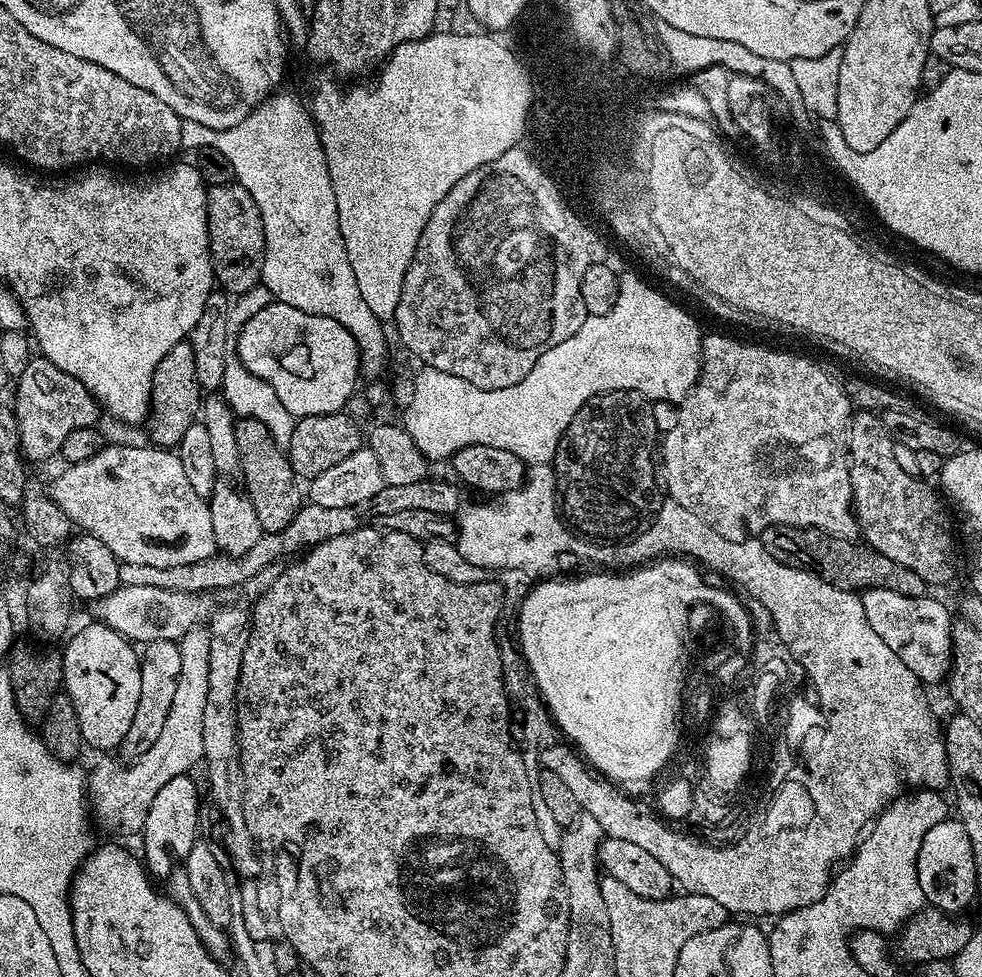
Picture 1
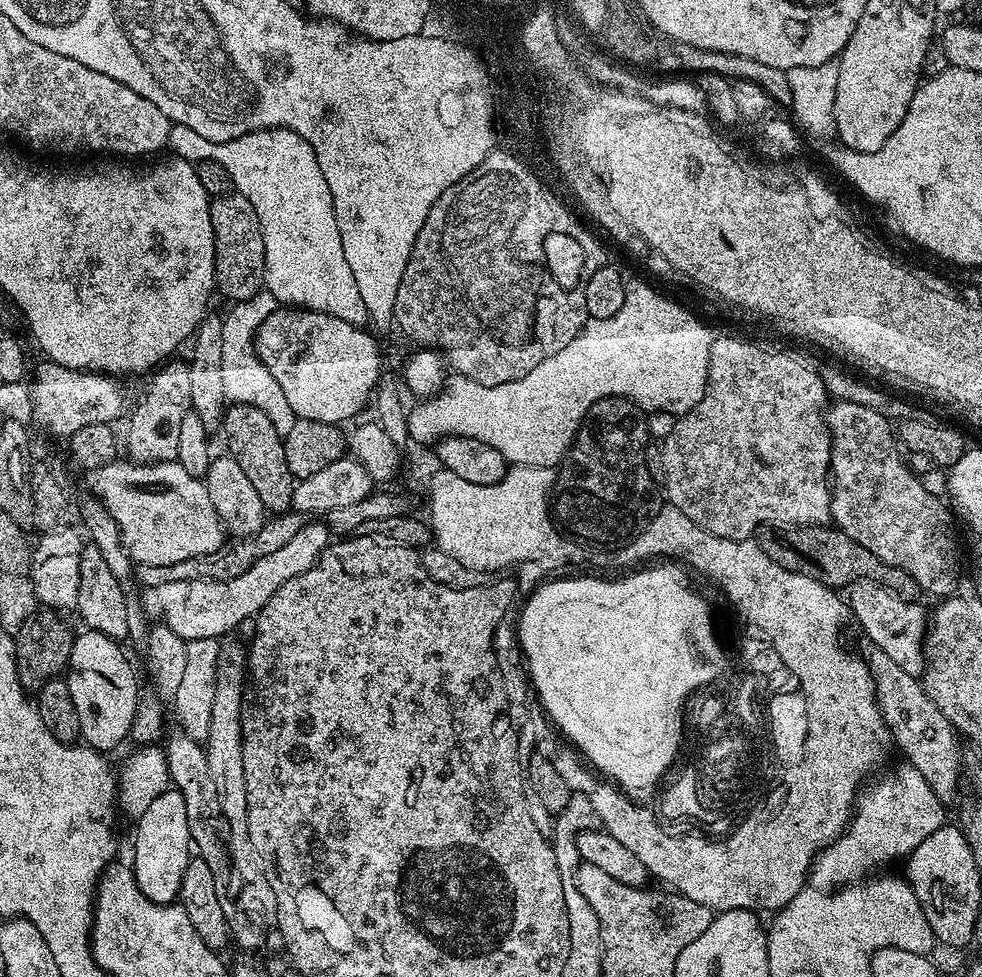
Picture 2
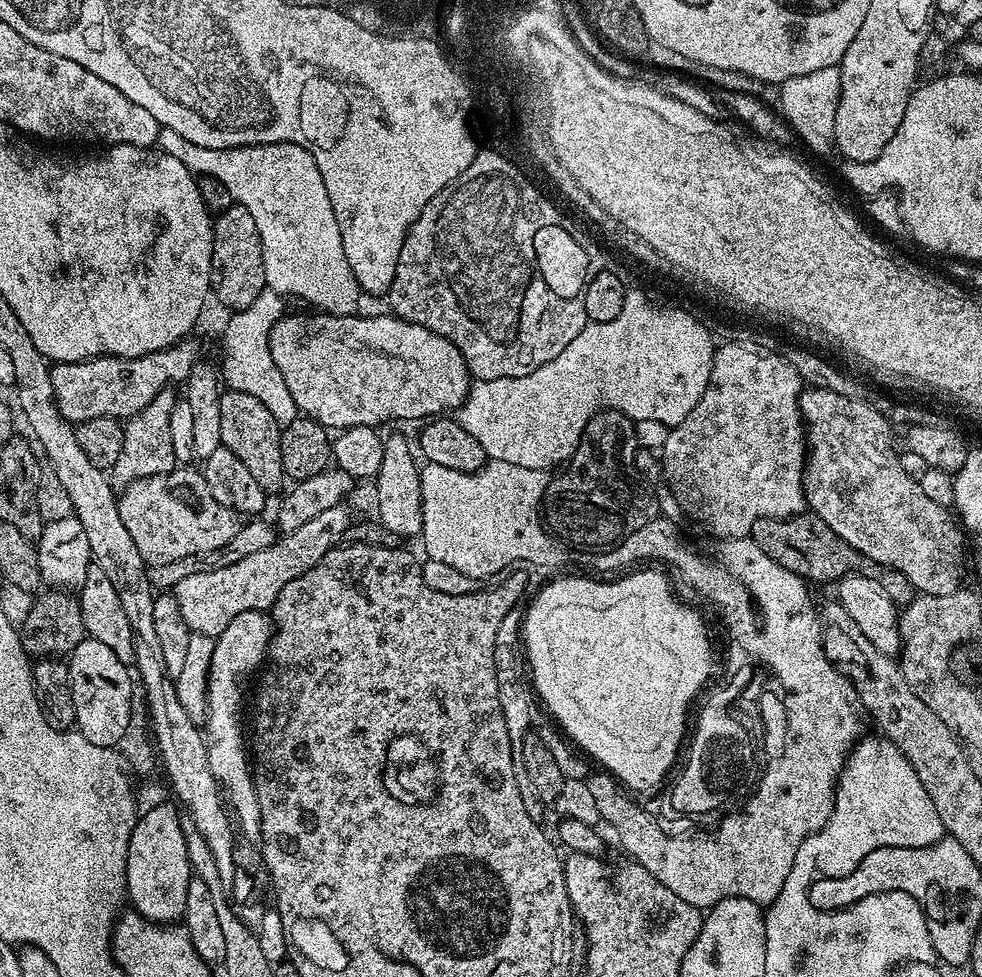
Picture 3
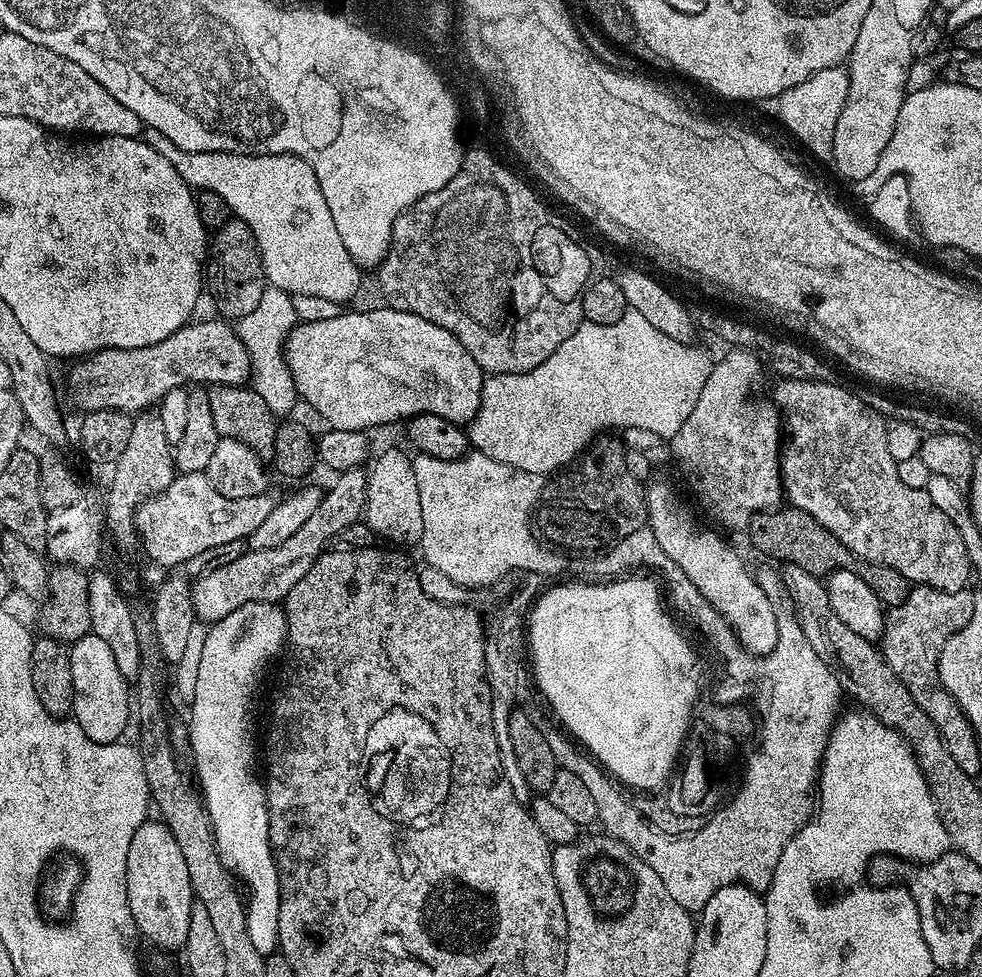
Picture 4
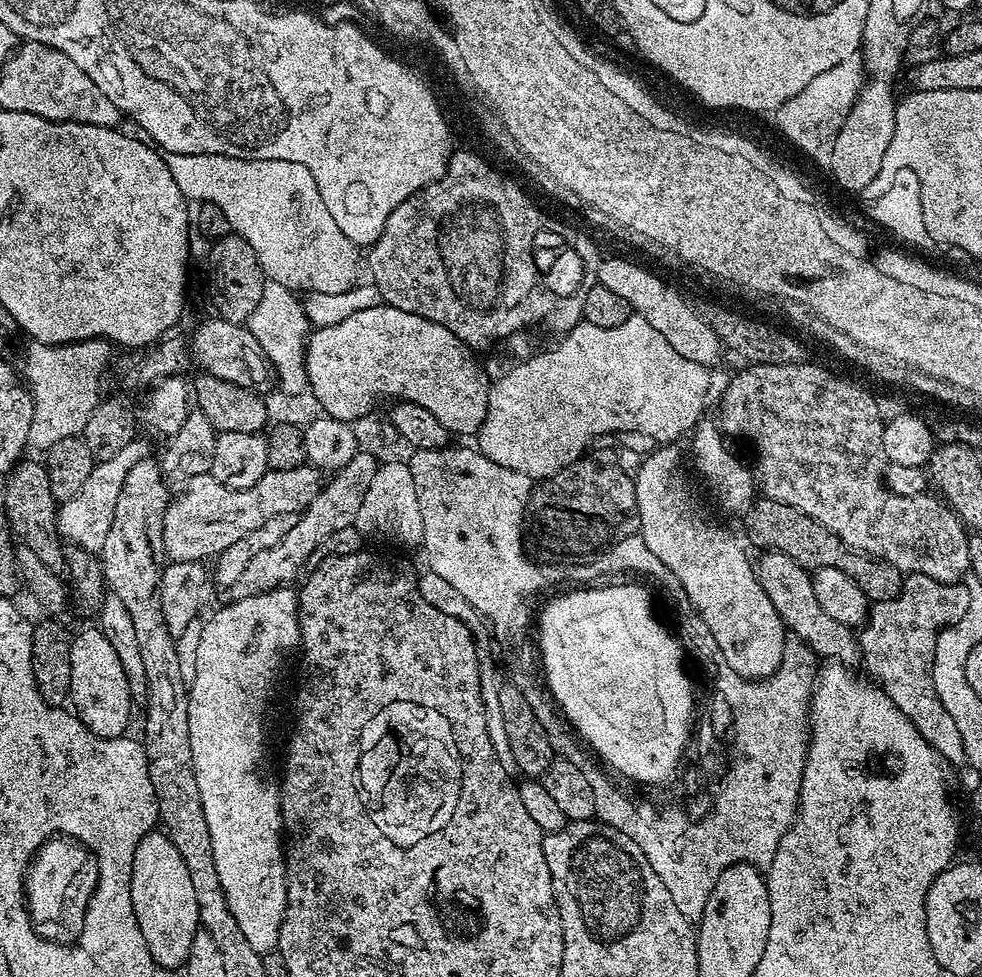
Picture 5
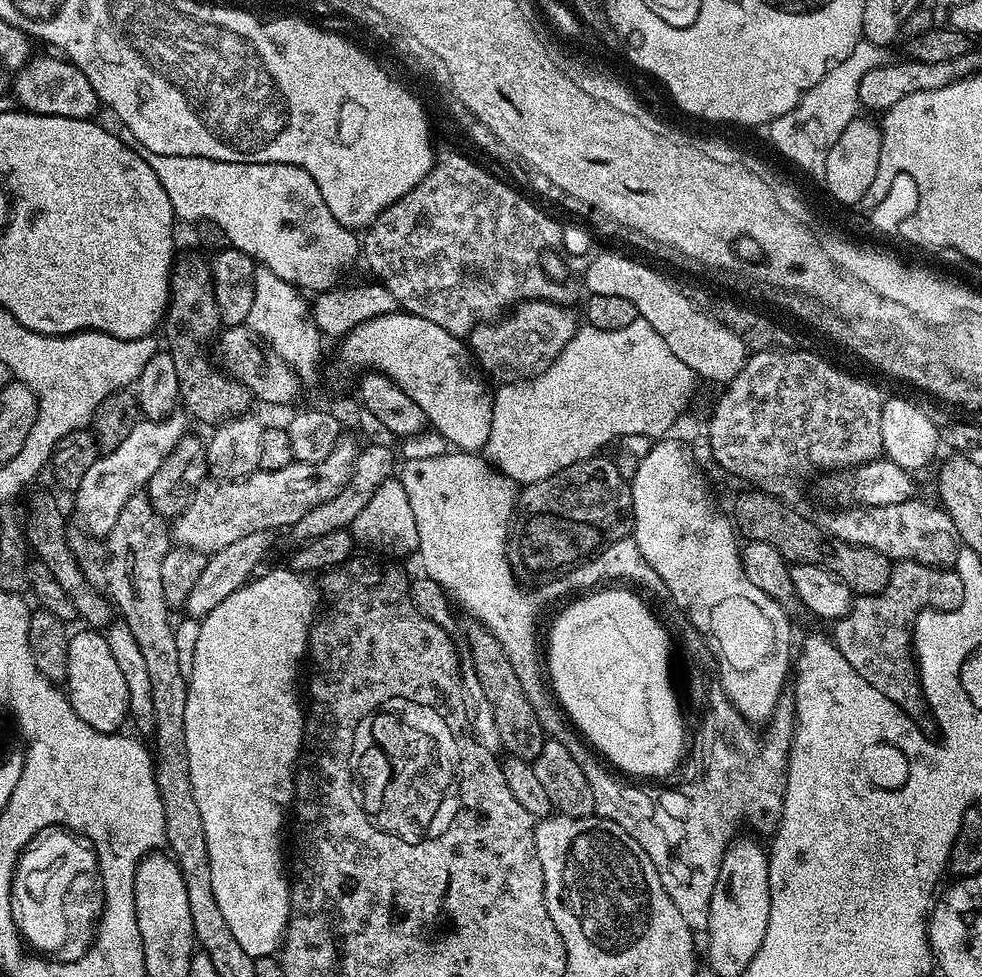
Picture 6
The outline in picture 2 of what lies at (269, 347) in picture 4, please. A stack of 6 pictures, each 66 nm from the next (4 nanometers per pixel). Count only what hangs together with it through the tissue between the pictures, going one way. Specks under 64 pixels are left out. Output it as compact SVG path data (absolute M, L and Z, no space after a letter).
M266 290L254 293L250 298L235 301L232 308L222 319L222 394L228 404L245 404L262 410L270 422L274 422L274 430L280 436L290 434L290 426L298 418L294 410L290 410L290 402L286 402L286 393L278 386L274 374L262 366L256 353L256 331L270 314L277 310L278 302L274 294Z

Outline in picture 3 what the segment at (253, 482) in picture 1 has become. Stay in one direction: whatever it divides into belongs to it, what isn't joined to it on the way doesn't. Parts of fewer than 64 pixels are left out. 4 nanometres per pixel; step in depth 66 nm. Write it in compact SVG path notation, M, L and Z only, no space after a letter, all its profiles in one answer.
M231 390L220 393L220 417L223 447L229 448L244 465L246 470L254 477L258 486L262 486L265 494L281 491L280 483L285 483L284 467L282 466L282 446L280 445L280 433L282 425L254 398L251 394L242 394Z

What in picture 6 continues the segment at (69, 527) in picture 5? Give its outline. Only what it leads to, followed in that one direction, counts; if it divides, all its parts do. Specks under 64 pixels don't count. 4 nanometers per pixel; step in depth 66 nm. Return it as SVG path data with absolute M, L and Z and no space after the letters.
M180 410L164 420L141 418L118 447L97 455L94 466L86 470L82 482L74 489L76 516L80 519L77 521L91 536L107 538L114 522L118 522L118 514L122 514L122 506L126 506L126 502L154 478L154 472L189 431L188 424L189 417Z

